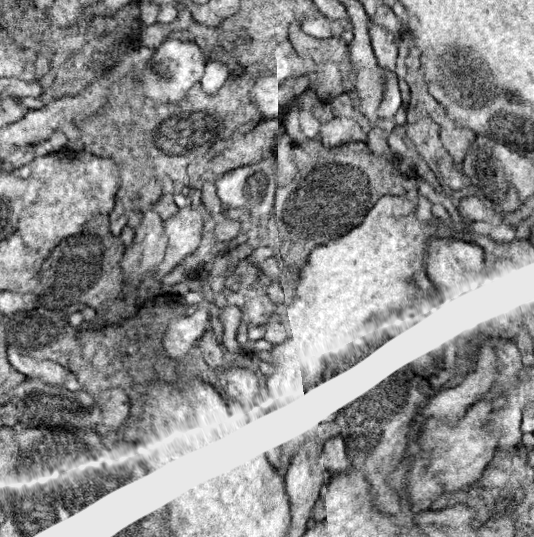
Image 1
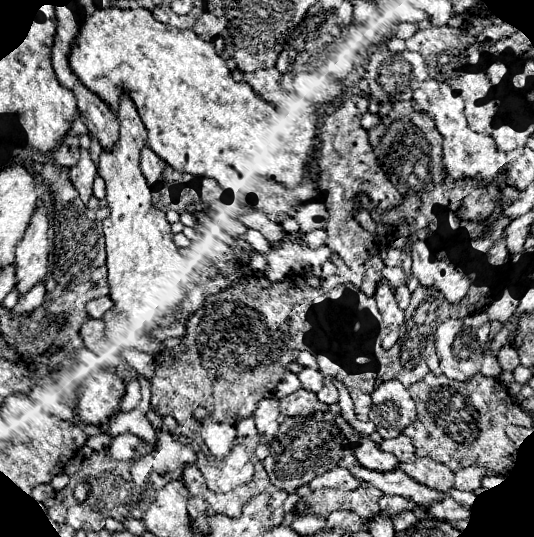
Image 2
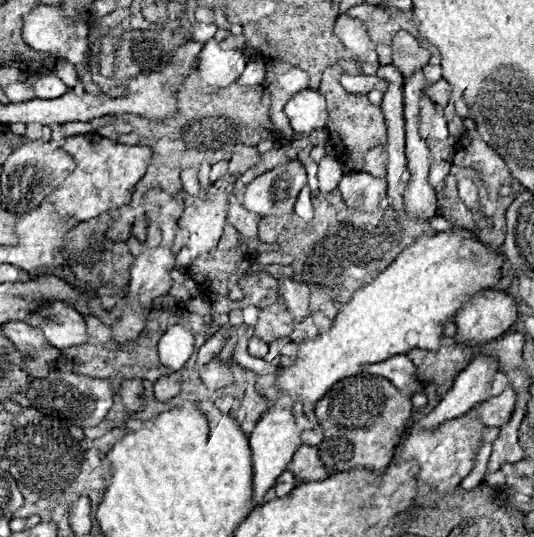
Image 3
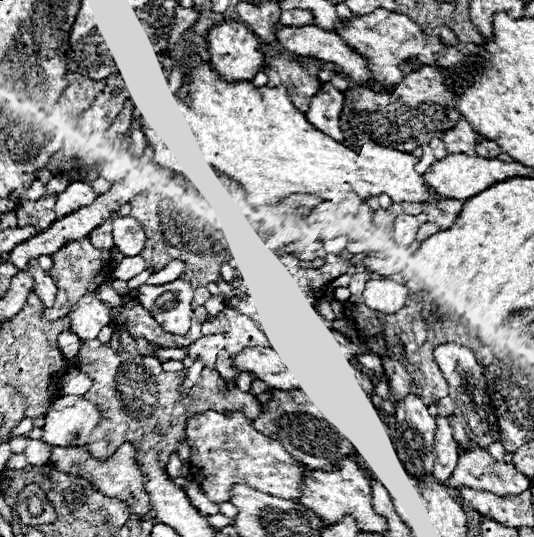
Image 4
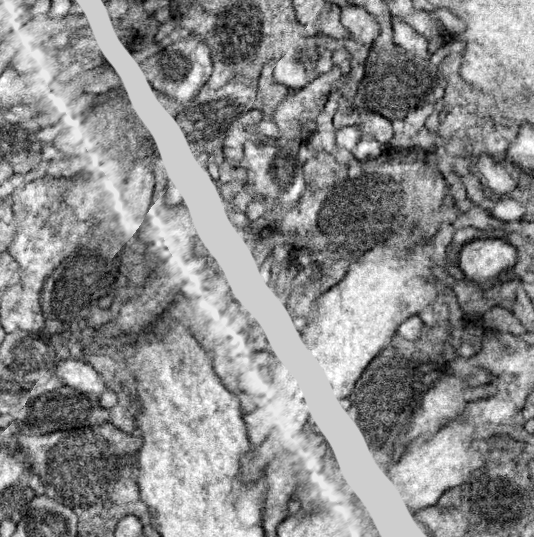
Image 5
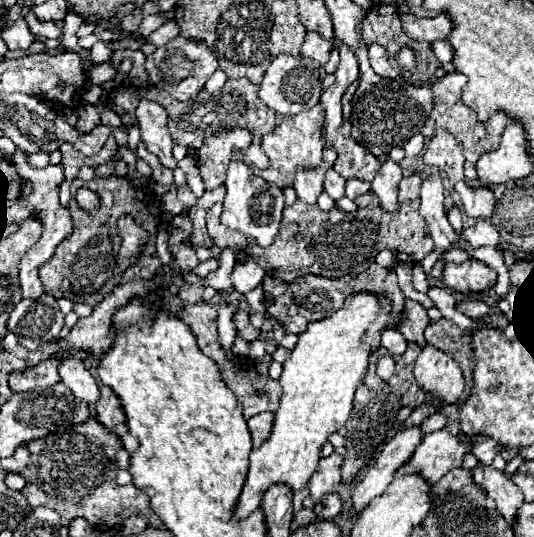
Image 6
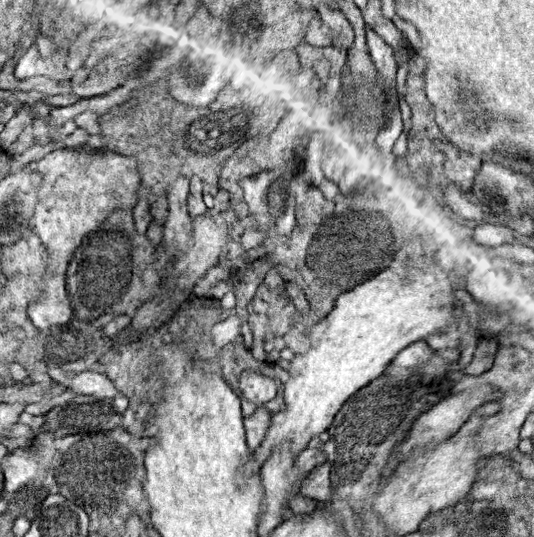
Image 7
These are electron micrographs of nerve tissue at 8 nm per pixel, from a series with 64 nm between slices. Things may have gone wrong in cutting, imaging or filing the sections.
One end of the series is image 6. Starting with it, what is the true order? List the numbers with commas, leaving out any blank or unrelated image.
6, 2, 5, 7, 1, 4, 3

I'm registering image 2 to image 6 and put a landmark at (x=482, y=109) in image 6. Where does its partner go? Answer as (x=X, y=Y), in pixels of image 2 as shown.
(x=229, y=530)

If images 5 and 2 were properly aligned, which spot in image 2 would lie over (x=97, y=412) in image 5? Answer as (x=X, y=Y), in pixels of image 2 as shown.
(x=283, y=68)

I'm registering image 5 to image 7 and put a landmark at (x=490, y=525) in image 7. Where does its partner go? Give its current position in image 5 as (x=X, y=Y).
(x=504, y=505)

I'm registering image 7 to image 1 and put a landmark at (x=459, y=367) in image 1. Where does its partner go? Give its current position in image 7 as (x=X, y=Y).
(x=474, y=366)

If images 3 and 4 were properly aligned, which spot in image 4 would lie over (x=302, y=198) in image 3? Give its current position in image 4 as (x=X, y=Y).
(x=160, y=279)

